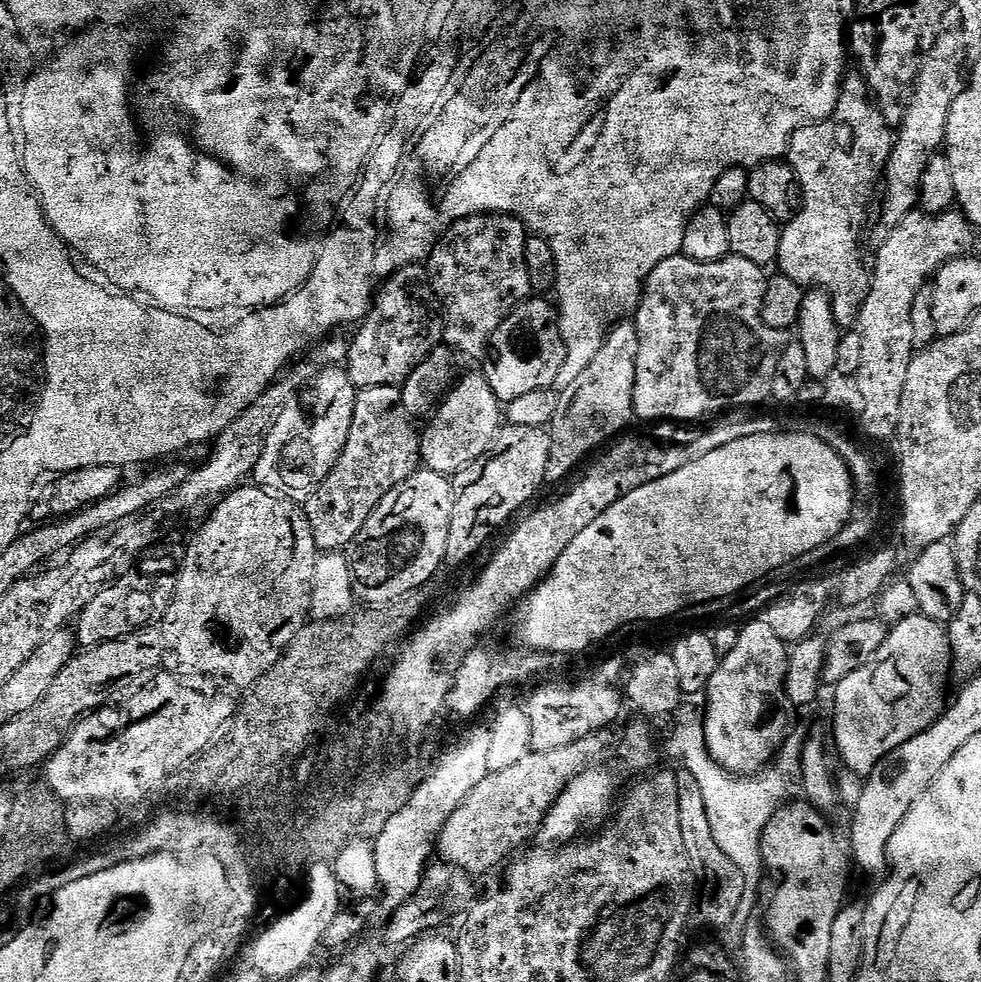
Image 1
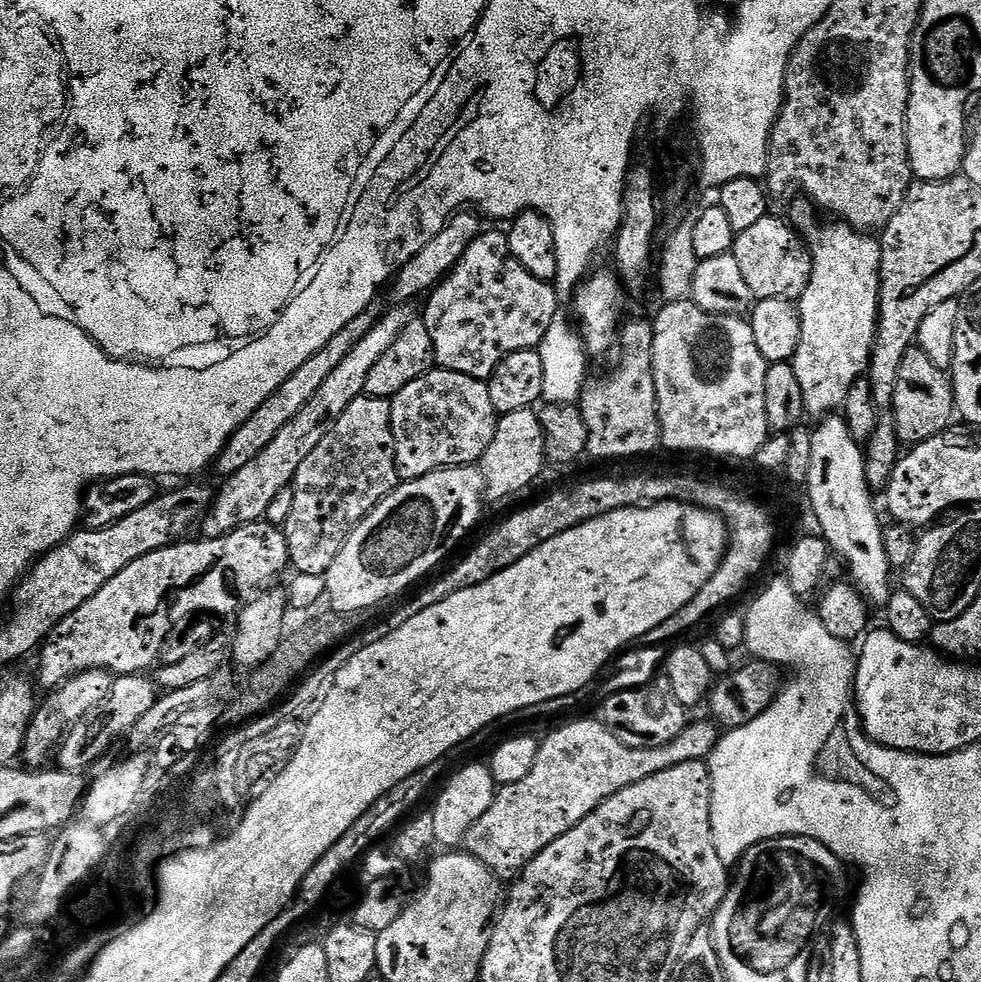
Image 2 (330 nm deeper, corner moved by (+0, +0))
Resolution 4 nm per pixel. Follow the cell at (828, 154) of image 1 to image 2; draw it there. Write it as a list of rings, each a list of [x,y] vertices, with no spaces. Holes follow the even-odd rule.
[[[799,199],[792,204],[790,223],[810,245],[812,281],[798,301],[802,338],[798,338],[798,350],[790,363],[798,378],[798,386],[802,388],[805,413],[809,417],[824,418],[843,409],[844,400],[867,373],[868,363],[872,360],[876,321],[880,319],[880,241],[842,222],[832,222],[829,228],[819,228],[816,225],[817,209],[807,199]]]

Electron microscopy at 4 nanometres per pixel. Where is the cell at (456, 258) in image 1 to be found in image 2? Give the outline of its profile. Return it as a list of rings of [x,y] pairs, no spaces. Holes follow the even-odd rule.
[[[481,231],[479,238],[470,242],[466,254],[452,267],[451,272],[432,289],[427,297],[422,319],[430,334],[435,363],[443,371],[457,372],[475,380],[487,381],[507,356],[515,352],[539,349],[546,330],[558,319],[558,293],[549,281],[534,278],[508,253],[508,238],[503,231]]]

